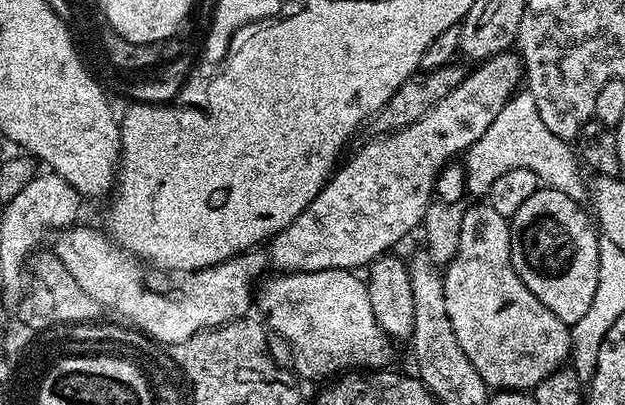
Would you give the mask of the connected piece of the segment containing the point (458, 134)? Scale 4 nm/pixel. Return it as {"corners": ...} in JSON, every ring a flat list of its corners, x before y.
{"corners":[[516,51,500,52,474,68,477,69,470,71,443,102,431,106,423,118,406,128,374,135,374,140,367,141,346,164,344,161,307,210,268,241,269,260,261,250,241,252,222,264,184,273,178,284,161,289,152,288,145,281,143,264,138,257,117,247,102,229,101,233,97,228,88,228,84,222,60,229,52,237,51,251,67,266,80,289,94,300,98,309,105,311,106,308,122,316,161,346,183,346,195,334,248,317,249,307,252,309,255,304,255,285,270,271,269,264,281,274,332,268,364,269,373,260,396,249,393,247,408,232,417,232,422,227,441,168,483,138,499,110,503,110,513,93,522,87,523,65]]}

